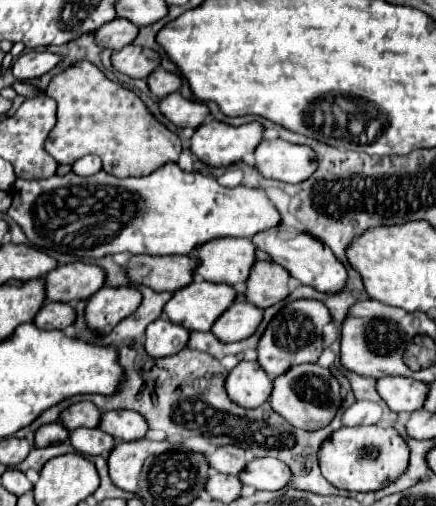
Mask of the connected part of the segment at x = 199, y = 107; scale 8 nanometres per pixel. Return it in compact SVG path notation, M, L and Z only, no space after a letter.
M171 93L167 95L161 103L159 109L163 111L163 115L173 121L179 127L193 127L197 129L205 117L209 117L209 107L201 101L193 101L193 99L185 99L181 93Z

